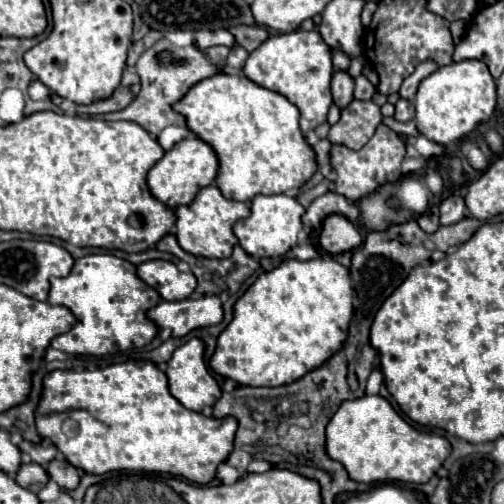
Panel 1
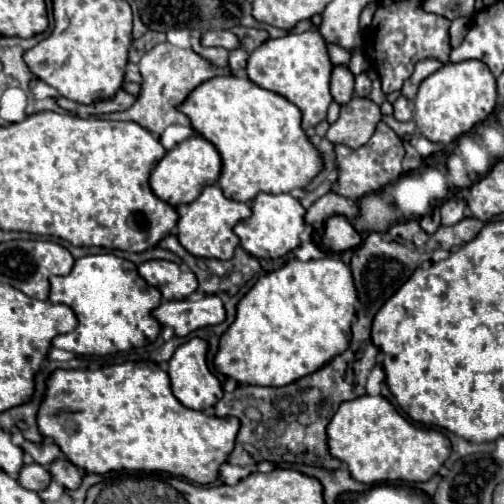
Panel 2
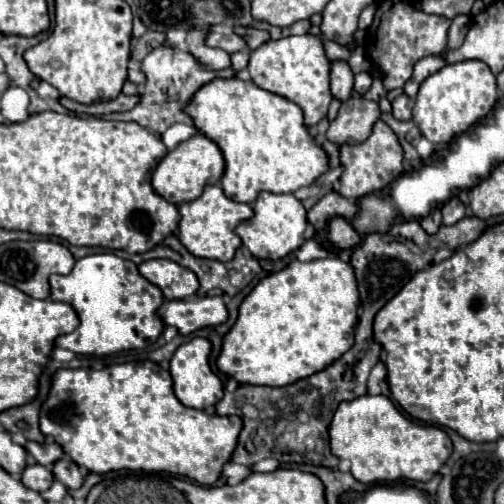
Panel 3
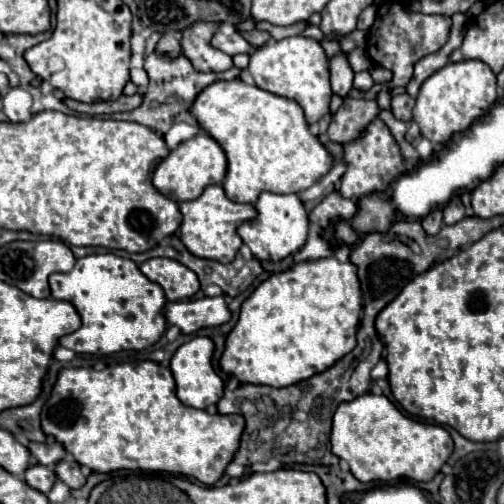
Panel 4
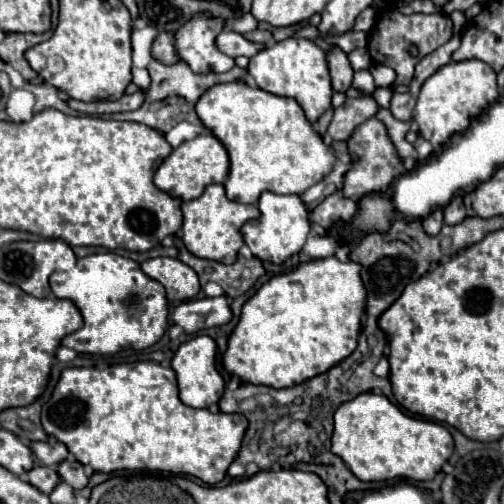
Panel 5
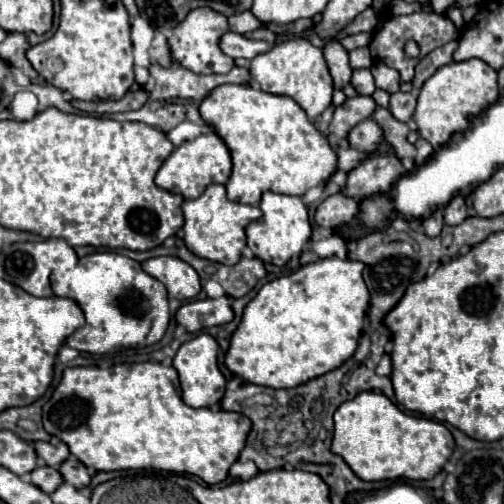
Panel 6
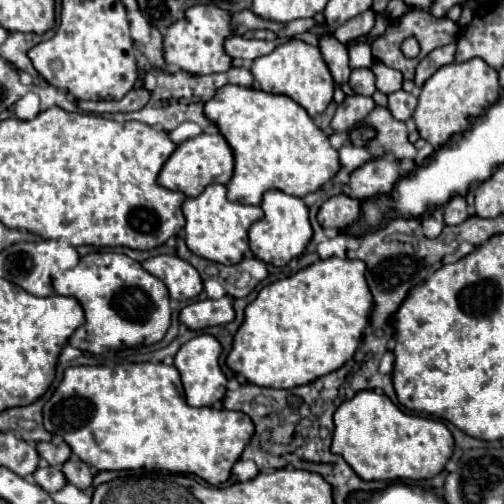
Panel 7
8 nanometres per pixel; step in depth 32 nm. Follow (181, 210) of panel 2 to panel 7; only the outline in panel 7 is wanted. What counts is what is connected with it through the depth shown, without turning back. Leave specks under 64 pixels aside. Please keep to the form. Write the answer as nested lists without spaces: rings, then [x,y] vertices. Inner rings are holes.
[[[210,184],[200,196],[188,198],[182,206],[186,216],[186,244],[188,248],[206,260],[220,264],[238,264],[248,250],[248,228],[264,216],[260,206],[248,206],[230,202],[226,198],[224,184]]]

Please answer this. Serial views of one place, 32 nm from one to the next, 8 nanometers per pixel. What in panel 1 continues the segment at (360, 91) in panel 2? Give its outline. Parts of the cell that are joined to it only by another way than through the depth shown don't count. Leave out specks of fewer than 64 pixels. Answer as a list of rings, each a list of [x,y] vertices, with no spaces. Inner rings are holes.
[[[358,76],[356,78],[356,88],[354,88],[354,98],[358,100],[372,100],[374,94],[374,86],[370,84],[370,80],[366,76]]]

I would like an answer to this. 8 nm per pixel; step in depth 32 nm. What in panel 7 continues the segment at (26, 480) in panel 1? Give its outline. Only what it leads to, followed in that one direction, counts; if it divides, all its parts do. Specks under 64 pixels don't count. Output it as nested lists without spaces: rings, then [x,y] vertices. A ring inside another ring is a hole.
[[[52,466],[38,468],[32,476],[34,476],[34,482],[36,482],[38,486],[42,486],[42,488],[44,488],[46,492],[50,492],[50,494],[62,490],[62,488],[68,484],[68,480],[66,480],[66,476],[62,474],[62,470],[52,468]]]

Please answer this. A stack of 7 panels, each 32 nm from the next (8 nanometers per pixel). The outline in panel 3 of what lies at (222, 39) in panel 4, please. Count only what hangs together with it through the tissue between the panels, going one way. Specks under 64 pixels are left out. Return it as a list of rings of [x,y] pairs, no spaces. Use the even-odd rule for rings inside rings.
[[[210,32],[206,44],[208,46],[214,46],[214,48],[222,48],[228,54],[246,50],[246,42],[238,34],[218,34],[218,32]]]

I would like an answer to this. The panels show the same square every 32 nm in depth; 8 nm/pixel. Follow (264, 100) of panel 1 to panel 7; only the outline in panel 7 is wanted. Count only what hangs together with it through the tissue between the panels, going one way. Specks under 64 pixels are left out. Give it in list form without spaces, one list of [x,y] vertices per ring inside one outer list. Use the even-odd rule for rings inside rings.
[[[228,84],[206,102],[204,112],[234,150],[236,166],[228,182],[228,200],[260,204],[264,192],[272,188],[304,198],[330,184],[342,168],[338,150],[332,148],[328,136],[316,126],[308,112],[288,96]]]

